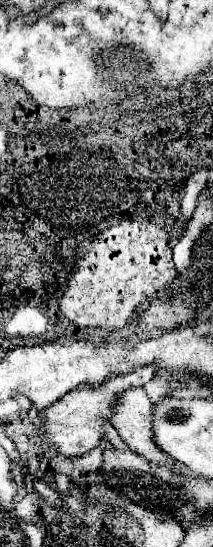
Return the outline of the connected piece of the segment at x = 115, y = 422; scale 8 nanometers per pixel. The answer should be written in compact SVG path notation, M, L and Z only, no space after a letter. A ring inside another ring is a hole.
M128 387L116 393L108 421L132 451L144 455L150 463L172 467L174 461L170 461L152 441L150 409L152 403L142 387Z

